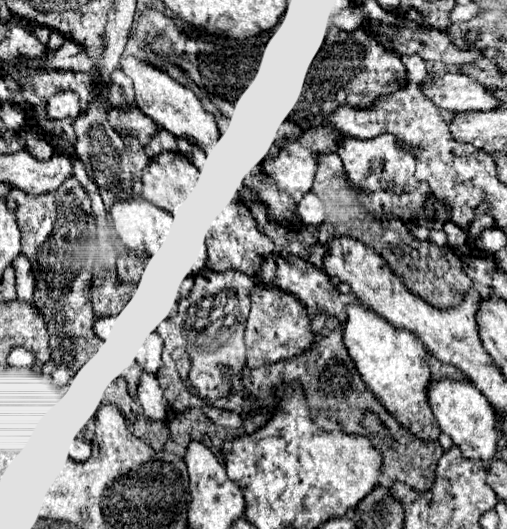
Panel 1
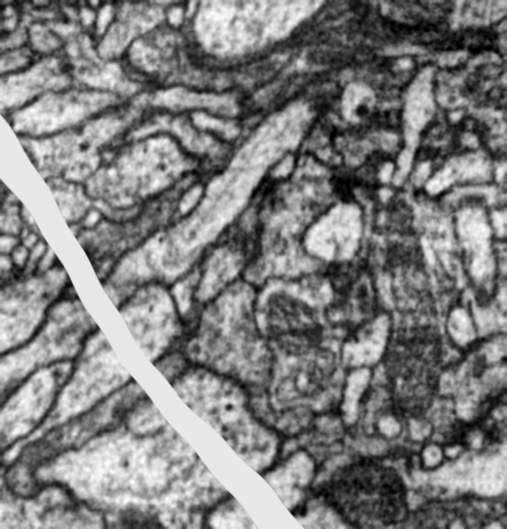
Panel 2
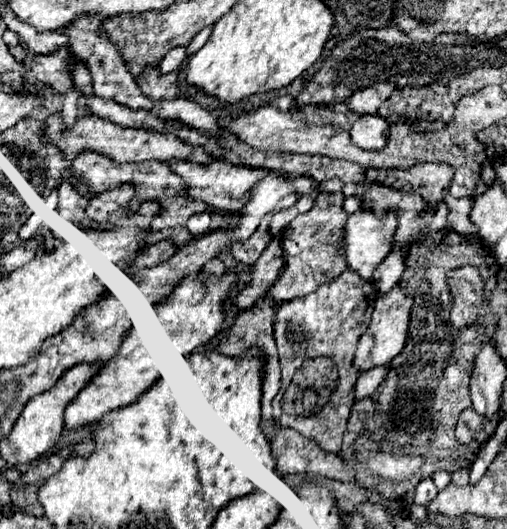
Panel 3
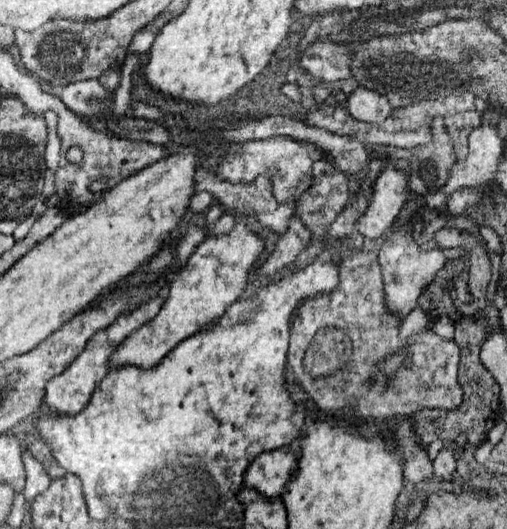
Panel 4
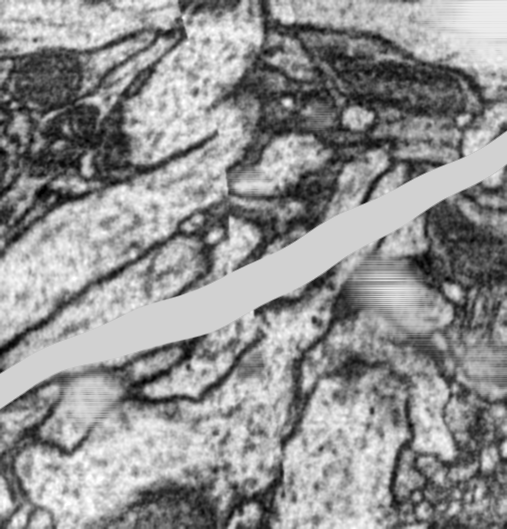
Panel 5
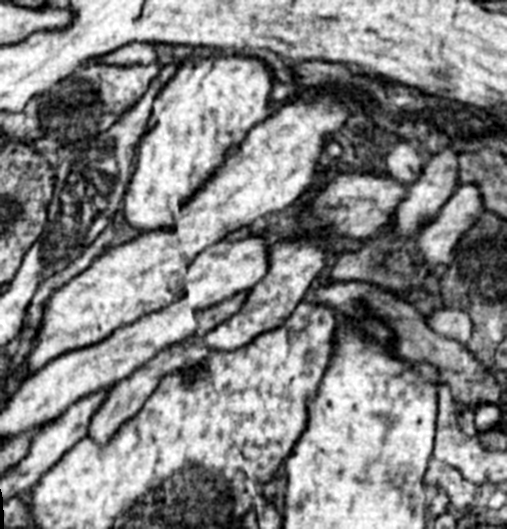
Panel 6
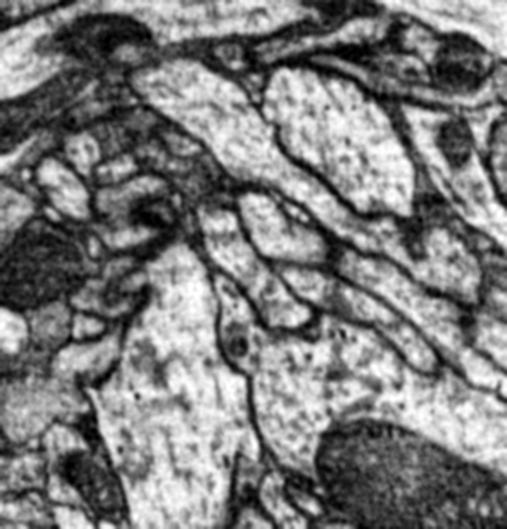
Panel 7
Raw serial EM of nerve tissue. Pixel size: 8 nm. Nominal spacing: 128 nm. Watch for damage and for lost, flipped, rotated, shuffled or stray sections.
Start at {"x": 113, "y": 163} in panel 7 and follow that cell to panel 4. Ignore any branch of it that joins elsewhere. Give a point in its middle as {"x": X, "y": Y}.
{"x": 366, "y": 106}

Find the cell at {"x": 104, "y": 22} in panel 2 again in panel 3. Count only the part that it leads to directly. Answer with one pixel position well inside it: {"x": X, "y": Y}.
{"x": 70, "y": 108}

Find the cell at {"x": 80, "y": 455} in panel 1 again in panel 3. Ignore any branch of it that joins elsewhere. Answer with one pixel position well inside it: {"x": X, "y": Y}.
{"x": 426, "y": 492}

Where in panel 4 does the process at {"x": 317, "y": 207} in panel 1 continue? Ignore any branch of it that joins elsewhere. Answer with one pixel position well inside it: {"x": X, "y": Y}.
{"x": 201, "y": 201}

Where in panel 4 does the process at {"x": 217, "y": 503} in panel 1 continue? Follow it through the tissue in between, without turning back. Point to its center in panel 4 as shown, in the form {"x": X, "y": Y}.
{"x": 269, "y": 473}

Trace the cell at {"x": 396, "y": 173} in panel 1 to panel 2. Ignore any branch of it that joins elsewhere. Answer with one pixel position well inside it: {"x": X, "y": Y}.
{"x": 141, "y": 170}

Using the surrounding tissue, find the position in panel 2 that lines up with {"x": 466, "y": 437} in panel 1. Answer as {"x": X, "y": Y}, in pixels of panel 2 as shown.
{"x": 3, "y": 433}

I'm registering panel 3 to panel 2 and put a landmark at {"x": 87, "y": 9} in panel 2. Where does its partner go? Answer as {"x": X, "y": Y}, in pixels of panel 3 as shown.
{"x": 87, "y": 31}

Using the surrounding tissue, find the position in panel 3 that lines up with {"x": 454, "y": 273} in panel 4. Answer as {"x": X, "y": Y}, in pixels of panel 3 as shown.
{"x": 461, "y": 314}

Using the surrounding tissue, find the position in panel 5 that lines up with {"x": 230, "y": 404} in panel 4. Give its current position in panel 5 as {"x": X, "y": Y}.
{"x": 226, "y": 452}

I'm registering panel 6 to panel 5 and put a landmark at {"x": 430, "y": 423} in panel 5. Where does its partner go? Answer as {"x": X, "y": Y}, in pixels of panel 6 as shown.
{"x": 449, "y": 428}

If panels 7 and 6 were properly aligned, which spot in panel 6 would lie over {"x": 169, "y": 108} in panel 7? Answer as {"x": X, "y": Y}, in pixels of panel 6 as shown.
{"x": 359, "y": 119}

